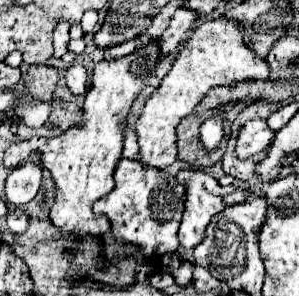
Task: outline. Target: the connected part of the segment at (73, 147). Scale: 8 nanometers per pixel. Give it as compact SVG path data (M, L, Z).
M153 41L137 53L115 61L101 61L93 69L91 89L85 95L83 117L79 123L63 131L59 137L39 137L33 159L43 163L51 171L55 183L55 203L49 209L49 221L65 235L73 235L75 243L67 251L81 251L81 241L85 237L105 239L111 233L111 225L103 215L93 213L93 203L105 197L113 187L113 171L121 159L123 151L123 133L119 129L121 121L127 121L129 107L135 101L137 93L145 89L149 75L159 63L159 43Z

